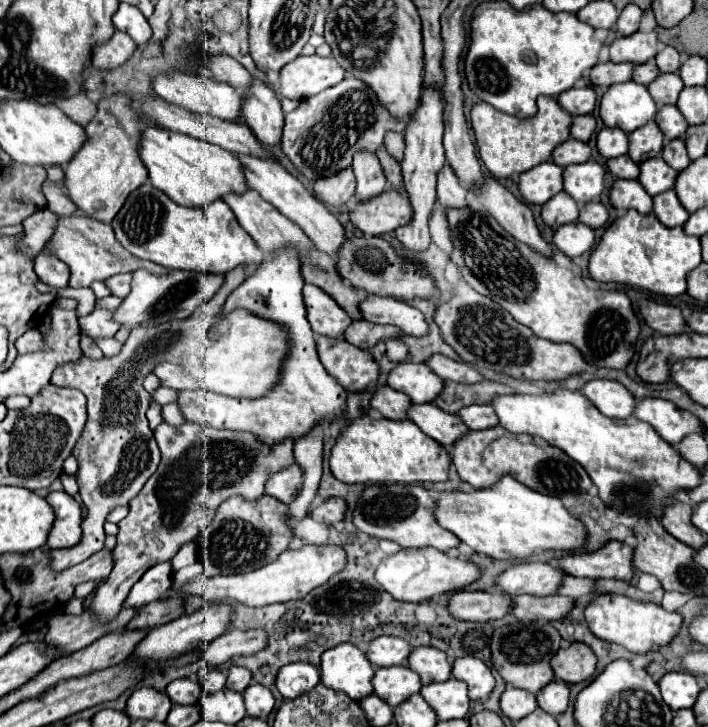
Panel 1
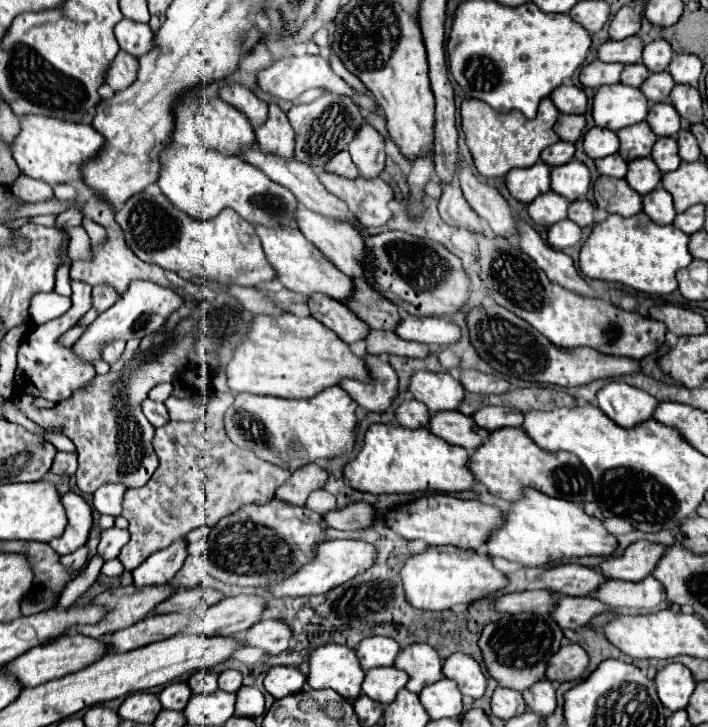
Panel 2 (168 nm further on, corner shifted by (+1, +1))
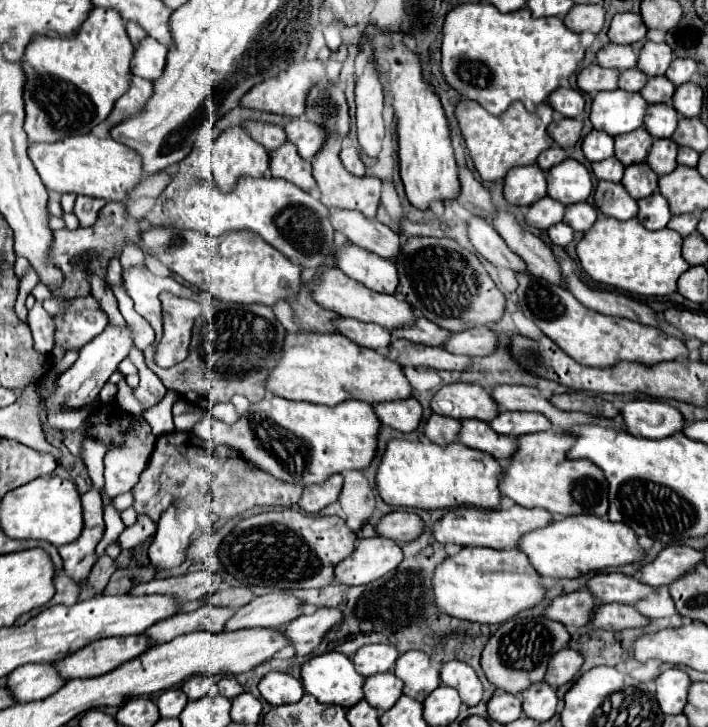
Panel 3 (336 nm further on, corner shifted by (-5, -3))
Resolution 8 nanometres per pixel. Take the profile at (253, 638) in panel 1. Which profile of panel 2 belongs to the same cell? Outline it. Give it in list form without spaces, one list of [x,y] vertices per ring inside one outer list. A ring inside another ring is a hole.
[[[261,619],[251,629],[247,629],[243,635],[239,635],[237,639],[243,645],[263,649],[267,655],[277,655],[277,653],[289,649],[291,629],[277,619]]]

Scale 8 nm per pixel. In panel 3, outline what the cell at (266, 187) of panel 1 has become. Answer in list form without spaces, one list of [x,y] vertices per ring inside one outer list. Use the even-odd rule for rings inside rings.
[[[357,245],[335,247],[337,267],[351,279],[363,283],[371,291],[389,293],[397,291],[397,267],[393,261],[383,259]]]

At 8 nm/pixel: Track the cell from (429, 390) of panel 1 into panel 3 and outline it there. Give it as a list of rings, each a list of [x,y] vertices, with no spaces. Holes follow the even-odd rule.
[[[449,383],[431,401],[431,409],[437,415],[453,419],[481,419],[491,421],[501,409],[479,385],[469,383]]]

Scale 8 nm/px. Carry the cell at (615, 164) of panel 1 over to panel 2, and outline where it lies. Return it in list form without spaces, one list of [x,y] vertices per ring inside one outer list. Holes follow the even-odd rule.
[[[619,153],[609,155],[609,157],[603,157],[603,159],[597,159],[595,165],[597,165],[597,171],[601,175],[625,177],[625,173],[627,173],[627,161],[623,161],[623,157]]]

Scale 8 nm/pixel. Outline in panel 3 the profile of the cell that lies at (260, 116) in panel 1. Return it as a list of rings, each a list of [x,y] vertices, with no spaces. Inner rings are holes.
[[[289,141],[281,145],[281,149],[271,153],[271,175],[277,179],[291,181],[303,191],[315,189],[315,179],[311,175],[311,163],[303,161],[297,149]]]

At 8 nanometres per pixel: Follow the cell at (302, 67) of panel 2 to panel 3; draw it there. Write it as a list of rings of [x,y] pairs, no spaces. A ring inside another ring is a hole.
[[[301,61],[289,65],[289,69],[281,71],[277,77],[267,79],[259,85],[255,85],[249,93],[243,95],[241,107],[255,109],[255,111],[265,111],[265,113],[277,113],[283,117],[301,117],[305,111],[305,97],[307,91],[325,77],[325,65],[319,61]]]

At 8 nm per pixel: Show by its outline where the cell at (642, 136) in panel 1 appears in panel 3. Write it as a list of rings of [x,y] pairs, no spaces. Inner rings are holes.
[[[635,129],[631,133],[623,133],[615,137],[615,157],[623,165],[633,165],[633,163],[643,163],[649,149],[651,149],[651,135],[647,129]]]

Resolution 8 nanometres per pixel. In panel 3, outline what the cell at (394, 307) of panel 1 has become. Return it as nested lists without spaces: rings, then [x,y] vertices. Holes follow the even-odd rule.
[[[473,327],[465,329],[461,333],[453,333],[453,337],[447,341],[445,349],[449,353],[457,355],[469,355],[469,357],[485,357],[491,355],[497,349],[499,339],[489,327]]]

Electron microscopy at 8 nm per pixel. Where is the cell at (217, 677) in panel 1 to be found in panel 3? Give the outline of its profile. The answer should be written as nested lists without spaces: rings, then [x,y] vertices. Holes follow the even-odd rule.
[[[197,675],[197,677],[187,679],[181,685],[181,691],[189,697],[189,701],[197,701],[197,699],[203,699],[207,695],[217,695],[217,685],[215,685],[215,681],[211,677]]]

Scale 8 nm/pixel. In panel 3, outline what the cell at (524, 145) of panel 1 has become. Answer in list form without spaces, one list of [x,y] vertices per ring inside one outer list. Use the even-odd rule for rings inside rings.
[[[459,101],[459,105],[455,107],[455,119],[459,123],[461,135],[483,181],[503,179],[505,173],[517,165],[533,165],[539,153],[553,145],[553,139],[547,135],[547,125],[551,123],[551,117],[553,109],[549,107],[549,103],[541,103],[539,109],[529,113],[519,101],[515,101],[499,117],[487,113],[477,101]]]

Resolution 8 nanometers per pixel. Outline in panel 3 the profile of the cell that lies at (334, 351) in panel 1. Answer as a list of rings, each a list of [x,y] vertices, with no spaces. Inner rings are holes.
[[[413,397],[407,401],[377,403],[373,407],[375,407],[375,413],[383,425],[389,425],[401,433],[415,431],[423,419],[423,407]]]

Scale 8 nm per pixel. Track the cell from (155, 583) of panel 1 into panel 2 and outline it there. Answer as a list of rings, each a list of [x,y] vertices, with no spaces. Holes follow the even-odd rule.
[[[179,539],[167,549],[153,553],[143,565],[139,565],[133,571],[133,585],[143,589],[151,585],[171,583],[175,573],[183,567],[185,557],[187,557],[187,543],[185,539]]]

